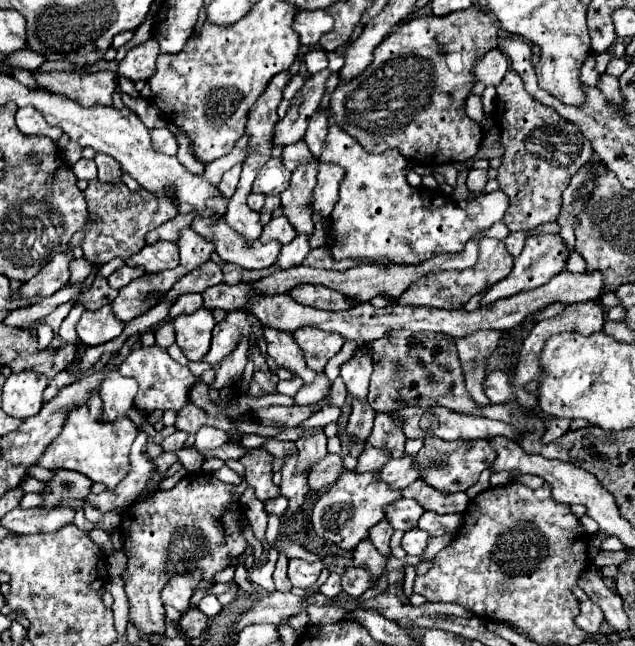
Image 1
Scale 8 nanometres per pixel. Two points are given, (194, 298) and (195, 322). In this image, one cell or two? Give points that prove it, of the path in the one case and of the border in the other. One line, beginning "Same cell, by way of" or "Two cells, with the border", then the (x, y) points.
Two cells, with the border (169, 319), (175, 319), (180, 315), (196, 312), (203, 306)

